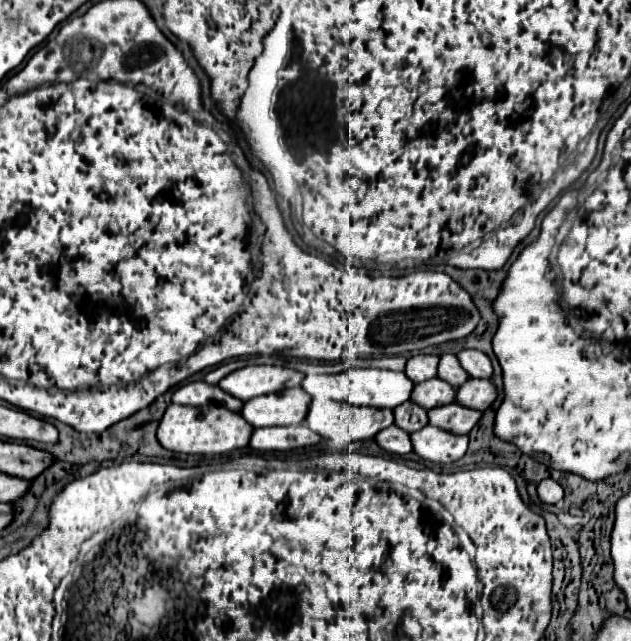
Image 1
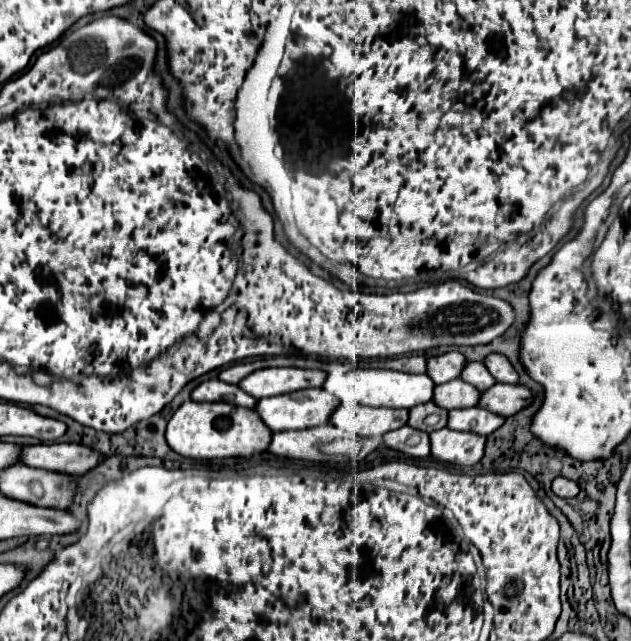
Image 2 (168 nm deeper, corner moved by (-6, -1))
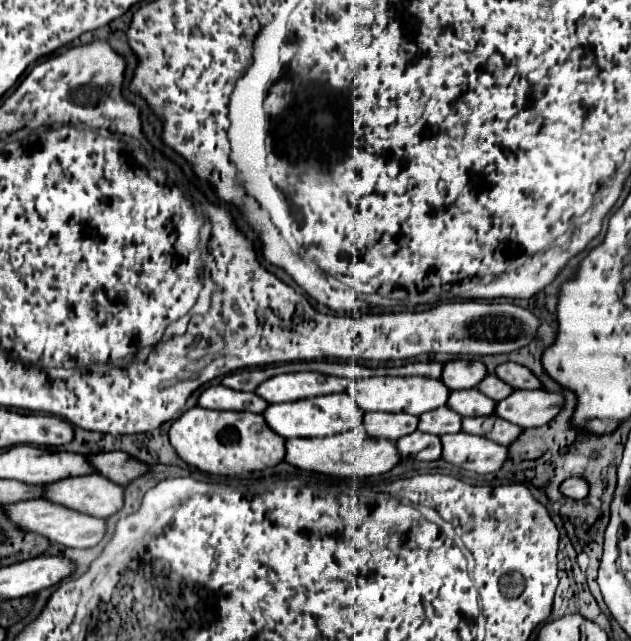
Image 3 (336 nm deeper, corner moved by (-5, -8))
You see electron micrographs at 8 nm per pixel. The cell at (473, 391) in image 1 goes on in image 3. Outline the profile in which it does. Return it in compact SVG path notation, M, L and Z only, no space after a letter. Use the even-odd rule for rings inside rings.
M514 390L508 398L500 400L494 408L494 414L520 426L544 426L548 424L562 408L562 396L546 390Z

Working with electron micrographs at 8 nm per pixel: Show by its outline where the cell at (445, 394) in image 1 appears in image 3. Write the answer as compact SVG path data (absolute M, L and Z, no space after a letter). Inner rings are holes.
M476 388L450 392L446 404L454 408L454 412L458 412L460 416L490 416L496 406L494 400L490 400Z

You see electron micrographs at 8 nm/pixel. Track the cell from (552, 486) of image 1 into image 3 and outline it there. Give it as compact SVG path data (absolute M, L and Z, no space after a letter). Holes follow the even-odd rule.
M568 478L560 484L560 492L566 496L566 498L572 498L572 500L582 500L586 498L588 494L588 484L586 480L582 478Z

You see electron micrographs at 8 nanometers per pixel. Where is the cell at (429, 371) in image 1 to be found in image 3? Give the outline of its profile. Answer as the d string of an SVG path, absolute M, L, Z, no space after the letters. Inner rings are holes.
M450 360L444 364L440 380L450 390L474 388L486 376L486 366L480 360Z

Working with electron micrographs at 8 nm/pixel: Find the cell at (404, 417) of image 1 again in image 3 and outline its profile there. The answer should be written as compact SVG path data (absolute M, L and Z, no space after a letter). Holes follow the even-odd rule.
M440 406L440 408L436 408L432 412L424 412L420 416L418 430L442 436L442 434L450 434L450 432L460 432L460 422L462 422L462 418L456 412L452 412L448 406Z

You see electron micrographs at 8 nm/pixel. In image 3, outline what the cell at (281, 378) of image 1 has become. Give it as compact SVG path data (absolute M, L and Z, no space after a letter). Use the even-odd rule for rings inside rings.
M294 372L294 374L280 374L262 382L254 392L260 394L268 404L278 402L296 402L302 398L322 396L344 392L350 380L326 376L318 372Z

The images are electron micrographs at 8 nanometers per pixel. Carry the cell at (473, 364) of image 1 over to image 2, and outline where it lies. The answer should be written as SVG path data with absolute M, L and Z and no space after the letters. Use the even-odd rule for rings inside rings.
M491 353L485 357L485 367L489 369L489 373L499 381L499 383L517 383L519 381L519 375L517 371L513 369L513 365L509 363L509 359L505 355L497 355L497 353Z

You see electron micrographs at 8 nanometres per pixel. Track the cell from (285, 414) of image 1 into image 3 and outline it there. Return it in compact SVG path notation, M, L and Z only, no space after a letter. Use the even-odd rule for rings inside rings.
M326 394L318 398L304 398L298 402L286 402L286 404L270 404L264 410L266 424L282 438L312 438L312 436L330 436L338 432L346 432L352 428L362 426L362 412L356 406L356 402L342 394Z

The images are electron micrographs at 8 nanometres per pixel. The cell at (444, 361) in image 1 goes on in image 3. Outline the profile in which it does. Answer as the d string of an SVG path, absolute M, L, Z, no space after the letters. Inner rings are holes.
M488 374L476 388L482 390L482 392L484 392L488 398L492 398L494 402L500 402L500 400L506 398L508 394L512 394L512 388L510 388L506 382L502 382L496 374Z

